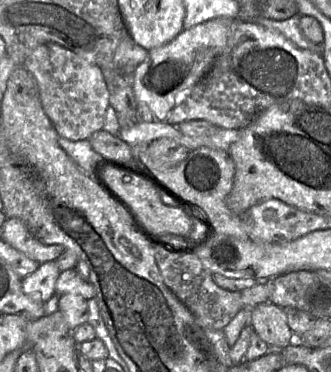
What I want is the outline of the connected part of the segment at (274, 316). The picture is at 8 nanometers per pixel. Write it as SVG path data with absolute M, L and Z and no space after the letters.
M271 302L252 308L249 323L272 350L279 351L294 342L294 334L288 326L285 309Z

